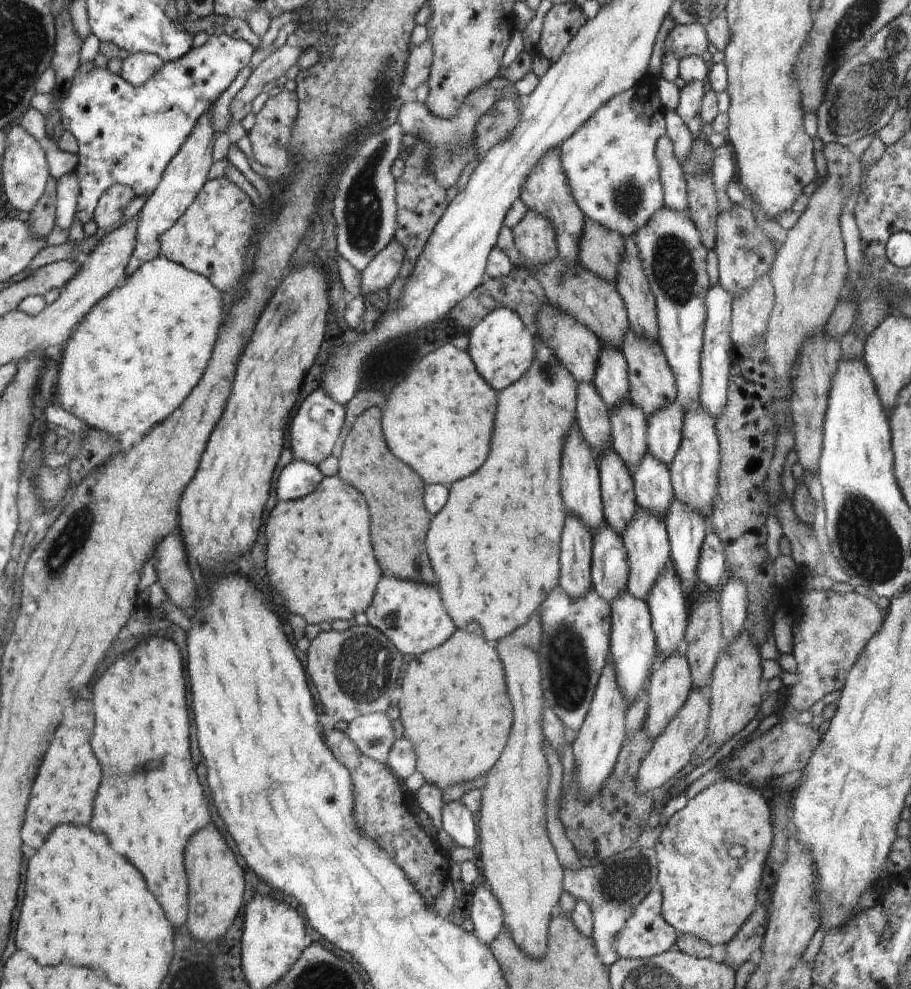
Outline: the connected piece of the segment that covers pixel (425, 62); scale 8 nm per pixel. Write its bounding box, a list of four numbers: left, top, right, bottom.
[402,39,433,90]

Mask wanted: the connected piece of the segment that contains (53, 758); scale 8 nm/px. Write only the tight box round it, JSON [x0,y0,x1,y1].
[24,698,102,850]

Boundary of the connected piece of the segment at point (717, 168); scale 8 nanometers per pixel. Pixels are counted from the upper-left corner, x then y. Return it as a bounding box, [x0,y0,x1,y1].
[711,144,735,214]

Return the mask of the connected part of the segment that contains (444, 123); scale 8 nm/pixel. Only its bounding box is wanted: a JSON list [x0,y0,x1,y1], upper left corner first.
[397,86,520,190]

